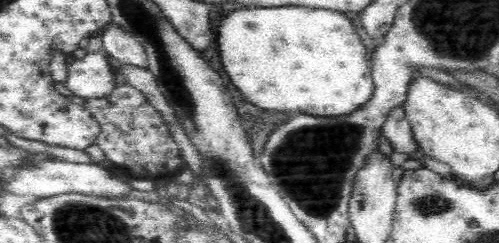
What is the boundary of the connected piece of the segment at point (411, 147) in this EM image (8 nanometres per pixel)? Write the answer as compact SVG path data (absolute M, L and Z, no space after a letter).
M400 105L394 108L383 122L384 136L390 141L392 150L396 153L418 152L420 148L416 142L414 133L404 114L404 107Z

